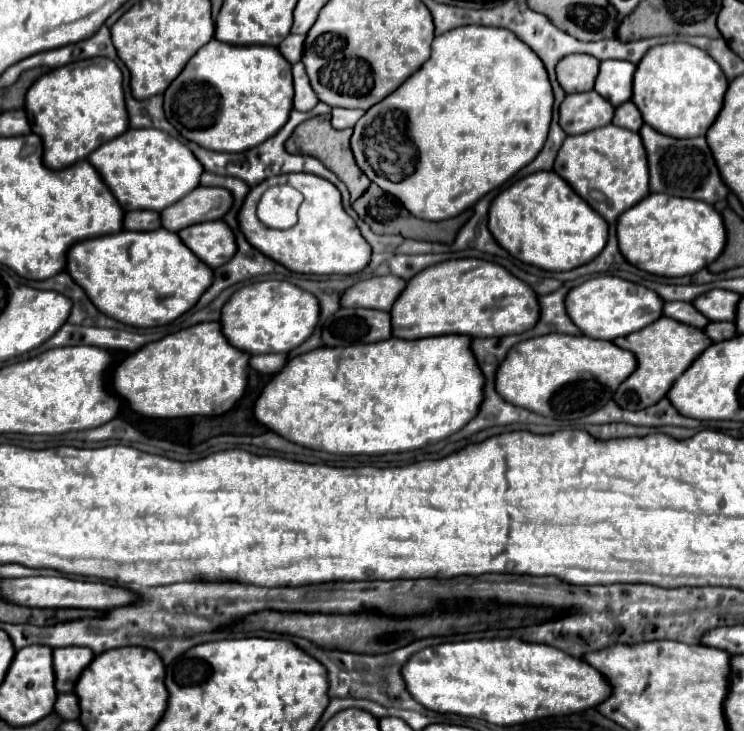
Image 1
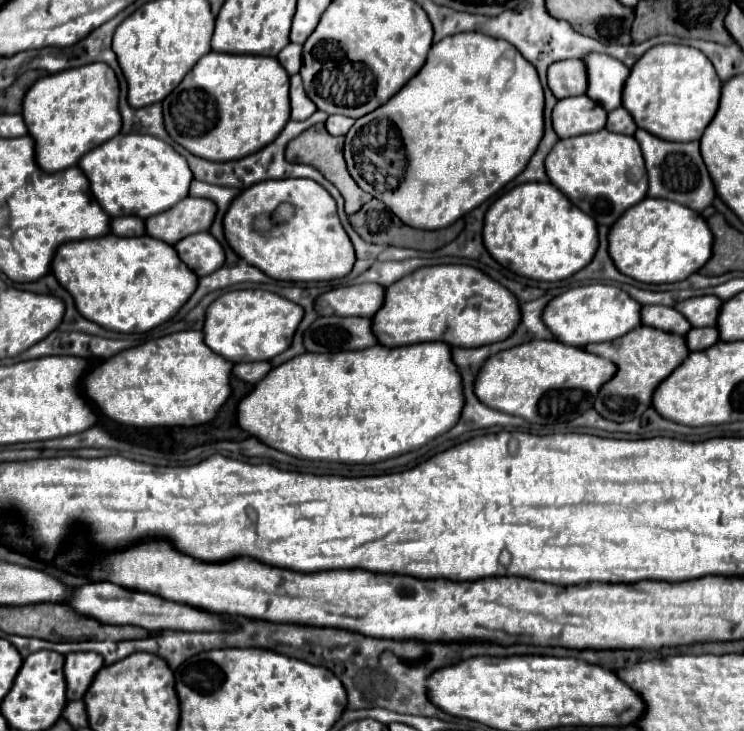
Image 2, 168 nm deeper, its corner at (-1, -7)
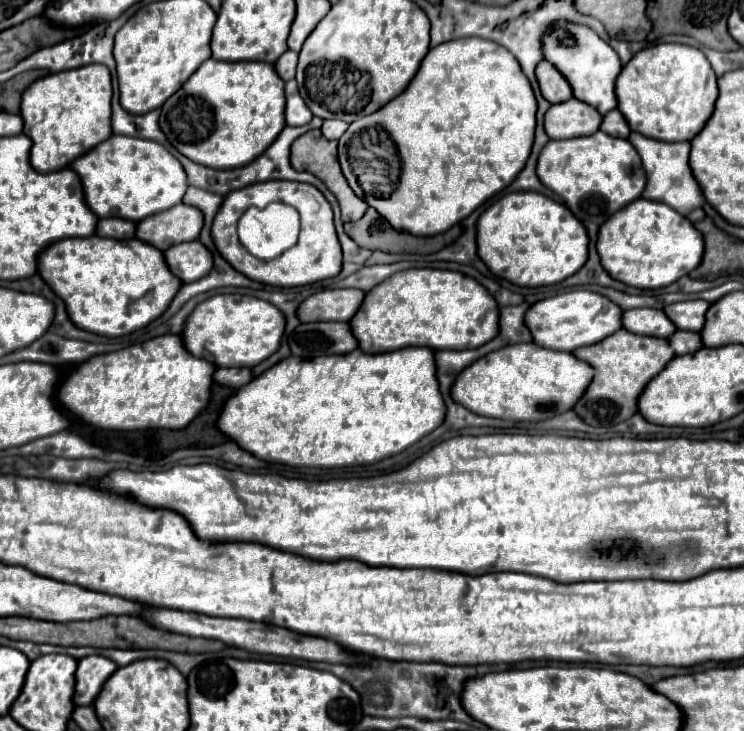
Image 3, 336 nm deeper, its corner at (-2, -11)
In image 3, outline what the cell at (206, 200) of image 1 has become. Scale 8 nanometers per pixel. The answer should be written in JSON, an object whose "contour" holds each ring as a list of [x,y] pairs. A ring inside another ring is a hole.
{"contour":[[[174,205],[170,211],[150,215],[136,225],[136,237],[144,243],[154,245],[160,251],[166,251],[172,245],[184,241],[196,241],[204,227],[204,215],[198,207],[192,205]]]}

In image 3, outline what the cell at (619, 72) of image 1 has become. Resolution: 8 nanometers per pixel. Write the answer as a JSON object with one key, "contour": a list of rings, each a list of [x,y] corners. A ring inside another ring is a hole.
{"contour":[[[560,21],[544,35],[544,57],[556,65],[556,69],[572,83],[576,99],[590,103],[598,113],[606,115],[616,107],[614,83],[622,71],[616,51],[602,41],[592,29]]]}

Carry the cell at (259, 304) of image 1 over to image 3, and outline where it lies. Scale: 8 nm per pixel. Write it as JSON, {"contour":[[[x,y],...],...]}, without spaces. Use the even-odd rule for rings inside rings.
{"contour":[[[214,295],[202,301],[186,321],[182,339],[188,351],[216,367],[256,367],[280,349],[286,329],[284,313],[264,299],[250,295]]]}

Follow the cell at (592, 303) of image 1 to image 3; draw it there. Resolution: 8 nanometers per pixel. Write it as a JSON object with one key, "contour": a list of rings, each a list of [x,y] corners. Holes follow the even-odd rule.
{"contour":[[[576,289],[534,303],[526,313],[526,327],[532,331],[536,345],[556,351],[574,351],[578,347],[600,343],[622,329],[622,307],[600,293]]]}

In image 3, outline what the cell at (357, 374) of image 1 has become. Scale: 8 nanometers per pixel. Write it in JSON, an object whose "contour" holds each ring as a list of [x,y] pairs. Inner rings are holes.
{"contour":[[[404,347],[402,351],[368,355],[356,349],[346,355],[326,355],[308,361],[292,355],[276,363],[224,403],[218,429],[240,443],[242,449],[268,463],[290,467],[350,467],[372,465],[402,453],[442,425],[442,411],[446,411],[446,403],[442,403],[438,379],[434,379],[434,351]]]}

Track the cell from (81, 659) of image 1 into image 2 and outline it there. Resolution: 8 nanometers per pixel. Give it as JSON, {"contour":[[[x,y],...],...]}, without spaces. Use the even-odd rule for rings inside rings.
{"contour":[[[73,653],[65,655],[65,681],[67,681],[67,699],[83,699],[93,677],[105,665],[99,653]]]}

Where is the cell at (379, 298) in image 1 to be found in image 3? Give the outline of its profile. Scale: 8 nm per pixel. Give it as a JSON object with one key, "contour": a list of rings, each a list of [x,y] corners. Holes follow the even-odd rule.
{"contour":[[[332,289],[322,291],[316,295],[310,295],[302,305],[298,307],[298,317],[302,323],[310,323],[314,319],[338,319],[338,321],[350,321],[358,307],[362,305],[364,291],[354,289]]]}

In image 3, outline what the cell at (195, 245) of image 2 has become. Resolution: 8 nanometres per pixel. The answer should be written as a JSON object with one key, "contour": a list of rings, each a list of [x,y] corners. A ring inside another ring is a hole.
{"contour":[[[200,241],[178,243],[168,251],[164,251],[164,257],[170,271],[184,283],[202,279],[202,275],[206,275],[206,271],[214,267],[212,253]]]}

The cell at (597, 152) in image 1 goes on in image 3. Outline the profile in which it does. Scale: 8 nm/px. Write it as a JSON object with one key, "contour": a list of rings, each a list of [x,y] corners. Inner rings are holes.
{"contour":[[[604,131],[588,137],[550,141],[540,153],[536,173],[580,221],[592,221],[596,225],[602,225],[610,215],[640,199],[646,187],[646,171],[634,145]]]}

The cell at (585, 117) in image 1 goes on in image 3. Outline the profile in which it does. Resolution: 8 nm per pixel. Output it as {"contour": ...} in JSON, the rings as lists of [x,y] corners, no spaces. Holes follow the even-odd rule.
{"contour":[[[568,99],[564,103],[556,103],[546,113],[546,133],[550,139],[570,139],[592,135],[600,129],[602,115],[584,101]]]}

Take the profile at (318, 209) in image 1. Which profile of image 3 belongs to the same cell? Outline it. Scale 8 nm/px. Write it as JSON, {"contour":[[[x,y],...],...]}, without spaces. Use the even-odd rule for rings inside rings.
{"contour":[[[264,181],[264,183],[254,183],[244,187],[242,191],[232,191],[230,195],[226,195],[214,225],[212,225],[212,237],[214,243],[218,247],[218,251],[222,253],[222,257],[236,269],[242,271],[246,277],[250,277],[252,281],[260,281],[266,285],[274,285],[274,287],[300,287],[300,285],[308,285],[314,281],[322,281],[322,279],[330,279],[336,277],[342,271],[342,247],[334,229],[334,215],[332,215],[332,207],[326,201],[326,197],[316,189],[310,187],[308,183],[298,183],[298,181]],[[266,203],[288,203],[292,205],[298,213],[300,213],[300,237],[298,243],[294,247],[290,247],[288,251],[284,251],[280,257],[264,261],[254,257],[252,253],[248,253],[248,249],[240,243],[238,235],[236,235],[236,225],[238,219],[242,217],[242,213],[248,207],[266,207]]]}

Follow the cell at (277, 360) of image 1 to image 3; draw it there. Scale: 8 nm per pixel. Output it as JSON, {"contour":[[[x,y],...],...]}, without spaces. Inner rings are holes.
{"contour":[[[216,369],[214,381],[232,389],[240,389],[252,381],[250,369]]]}

